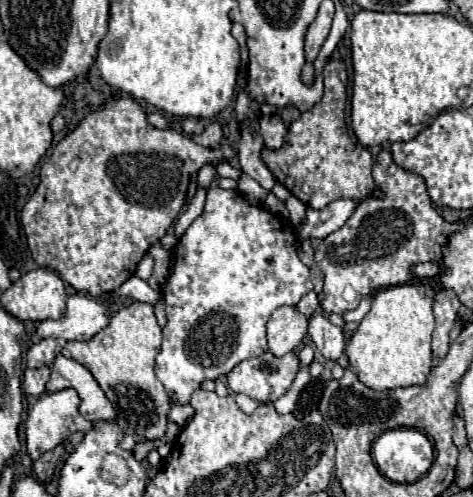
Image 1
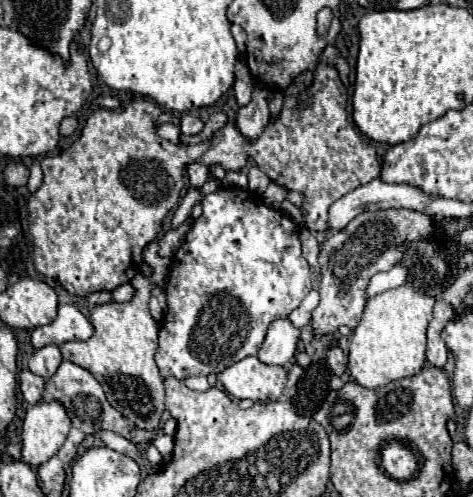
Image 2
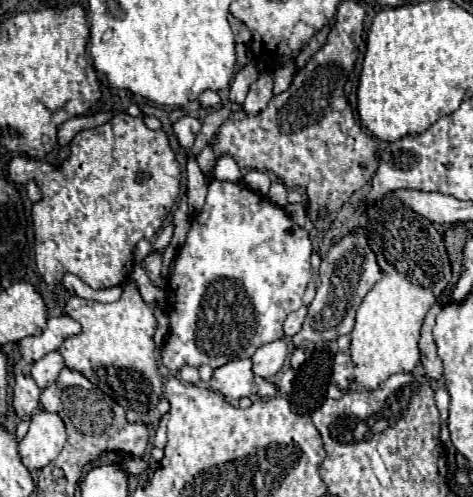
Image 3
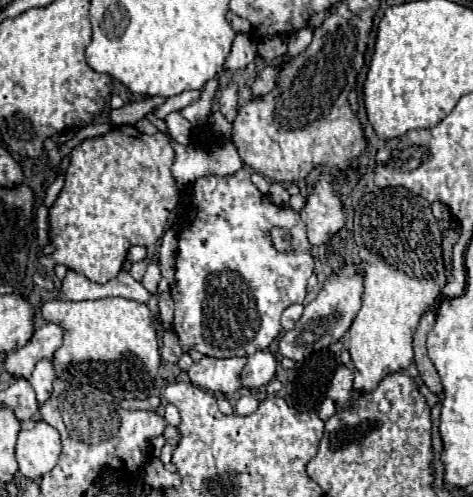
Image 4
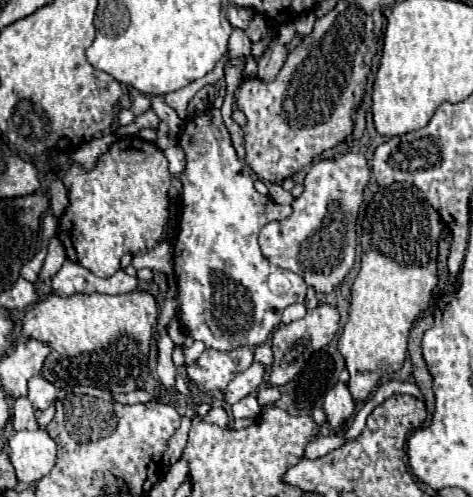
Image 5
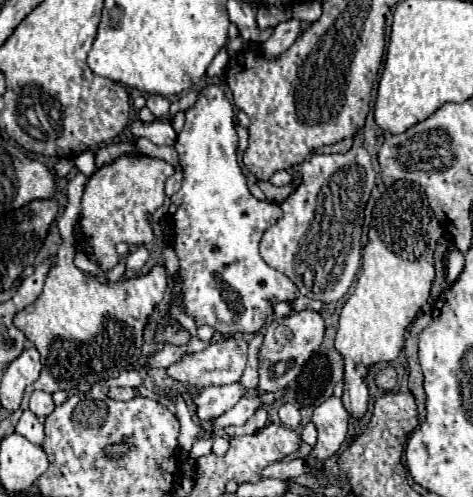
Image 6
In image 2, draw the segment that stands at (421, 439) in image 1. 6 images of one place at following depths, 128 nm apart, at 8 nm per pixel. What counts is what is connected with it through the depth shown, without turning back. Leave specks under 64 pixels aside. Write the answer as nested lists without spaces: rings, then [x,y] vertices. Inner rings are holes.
[[[392,440],[380,450],[380,466],[394,480],[408,480],[419,468],[419,456],[408,444]]]

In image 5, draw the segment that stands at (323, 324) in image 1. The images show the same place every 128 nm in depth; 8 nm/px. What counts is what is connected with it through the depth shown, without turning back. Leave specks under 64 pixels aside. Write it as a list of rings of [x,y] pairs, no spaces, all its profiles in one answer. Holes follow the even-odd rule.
[[[338,382],[332,386],[324,398],[324,410],[328,416],[328,424],[332,430],[340,430],[344,422],[352,416],[354,412],[354,400],[350,396],[350,390],[346,384]]]

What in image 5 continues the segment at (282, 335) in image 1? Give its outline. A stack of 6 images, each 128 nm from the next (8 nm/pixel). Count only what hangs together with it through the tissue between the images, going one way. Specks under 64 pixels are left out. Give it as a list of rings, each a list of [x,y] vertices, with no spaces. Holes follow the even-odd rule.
[[[254,362],[250,368],[236,374],[236,378],[224,390],[226,404],[236,404],[244,396],[256,392],[258,386],[264,382],[264,376],[266,376],[266,366],[260,364],[260,362]]]

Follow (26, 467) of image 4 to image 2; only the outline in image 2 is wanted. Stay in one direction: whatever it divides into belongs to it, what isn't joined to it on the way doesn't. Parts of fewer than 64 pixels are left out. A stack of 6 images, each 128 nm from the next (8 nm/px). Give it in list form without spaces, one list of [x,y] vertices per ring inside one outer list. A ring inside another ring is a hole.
[[[56,400],[30,406],[22,426],[22,460],[30,466],[50,460],[64,444],[70,424],[64,406]]]

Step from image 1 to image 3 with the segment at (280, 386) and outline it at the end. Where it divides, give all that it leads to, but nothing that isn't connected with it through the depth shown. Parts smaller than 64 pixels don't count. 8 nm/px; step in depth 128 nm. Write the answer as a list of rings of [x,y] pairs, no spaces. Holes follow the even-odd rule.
[[[232,360],[232,364],[224,364],[222,368],[214,370],[210,380],[210,388],[220,392],[226,400],[240,400],[244,396],[252,398],[270,398],[278,394],[276,384],[270,380],[256,376],[252,372],[252,360]]]

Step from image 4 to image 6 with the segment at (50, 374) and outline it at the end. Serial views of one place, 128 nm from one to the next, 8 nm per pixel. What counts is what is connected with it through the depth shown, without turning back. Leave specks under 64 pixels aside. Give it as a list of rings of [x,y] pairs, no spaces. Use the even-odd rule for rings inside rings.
[[[34,390],[32,396],[30,396],[30,410],[32,410],[38,418],[46,418],[46,416],[50,416],[52,410],[54,410],[52,396],[50,396],[48,392]]]

